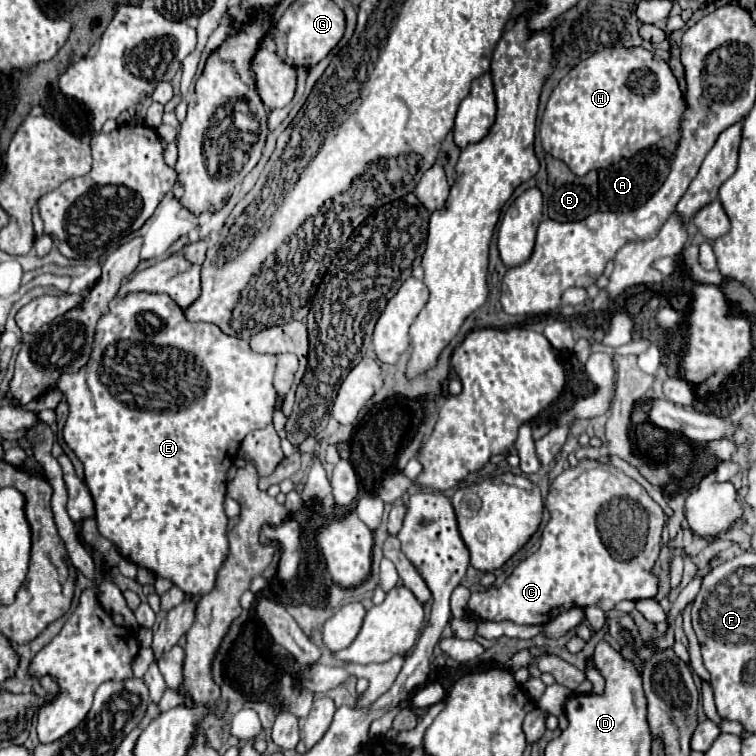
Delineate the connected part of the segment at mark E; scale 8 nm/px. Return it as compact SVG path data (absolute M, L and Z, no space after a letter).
M129 293L121 301L113 301L109 313L99 319L93 353L89 363L77 375L61 375L55 389L59 389L69 403L69 417L65 423L63 439L79 457L85 467L85 483L95 501L95 519L99 533L109 539L119 553L133 561L139 567L149 569L155 577L169 579L183 593L209 593L213 589L217 571L229 553L227 543L227 515L223 511L225 499L225 473L237 457L237 449L243 437L255 429L263 429L273 419L275 391L273 391L273 373L275 373L275 355L261 355L249 347L249 341L225 335L213 323L191 323L185 319L185 313L177 303L165 293Z

